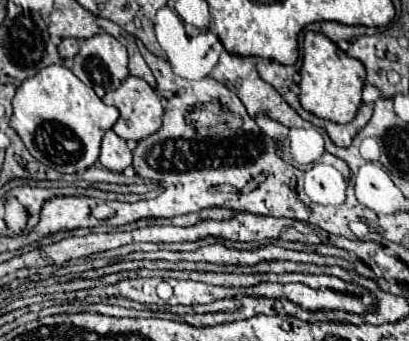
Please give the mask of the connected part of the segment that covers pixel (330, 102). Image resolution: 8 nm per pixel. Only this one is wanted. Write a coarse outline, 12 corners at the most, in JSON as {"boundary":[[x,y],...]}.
{"boundary":[[320,32],[304,36],[300,104],[348,124],[366,70]]}

